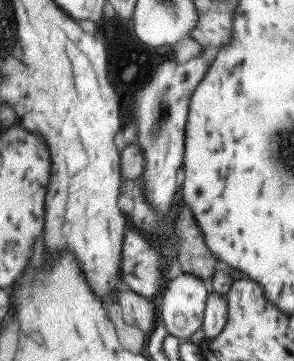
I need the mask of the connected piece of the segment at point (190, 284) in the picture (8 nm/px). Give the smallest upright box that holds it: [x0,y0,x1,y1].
[157,274,209,338]

